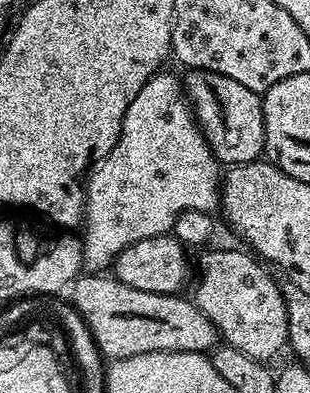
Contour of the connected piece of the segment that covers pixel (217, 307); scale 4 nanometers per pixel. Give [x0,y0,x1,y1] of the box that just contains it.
[191,249,289,363]

